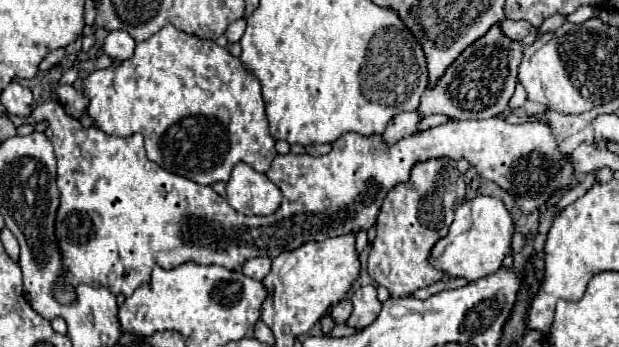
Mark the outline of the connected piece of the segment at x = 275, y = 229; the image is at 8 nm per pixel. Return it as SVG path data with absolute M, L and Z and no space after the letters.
M45 101L43 105L35 107L33 117L41 117L43 121L47 121L45 135L53 143L57 159L59 209L55 217L55 237L61 251L63 273L55 281L53 295L63 305L77 301L75 287L81 283L87 283L91 287L107 287L113 293L129 297L137 287L149 283L155 265L163 269L173 269L185 261L195 261L199 265L221 265L239 271L241 265L253 257L273 259L279 253L295 249L305 241L323 241L327 237L369 229L377 219L387 191L393 185L407 181L409 171L417 161L433 157L449 157L455 161L467 159L483 179L493 181L501 189L509 191L509 195L515 199L521 213L525 215L541 209L553 193L559 193L561 189L577 183L569 155L559 151L557 141L545 123L511 125L499 117L481 121L451 121L427 129L419 135L409 135L391 147L387 147L379 135L365 137L359 133L345 133L333 143L331 153L323 157L311 157L307 153L277 155L265 175L283 191L283 201L279 209L269 217L247 217L243 213L237 213L227 203L227 199L217 195L209 185L199 185L187 177L169 173L163 167L151 163L145 157L141 133L121 139L107 135L97 127L83 127L57 101Z

